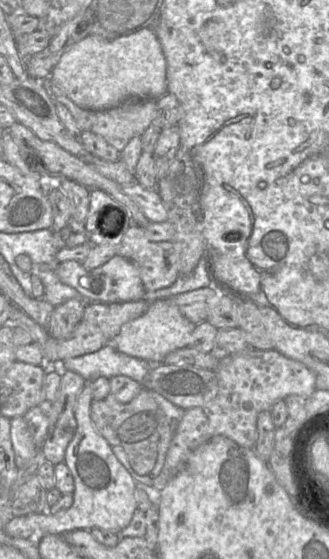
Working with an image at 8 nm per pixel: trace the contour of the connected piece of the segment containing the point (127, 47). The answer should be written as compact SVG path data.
M148 28L113 40L87 36L61 56L49 79L76 105L92 111L132 99L158 100L168 92L166 58L157 34Z

